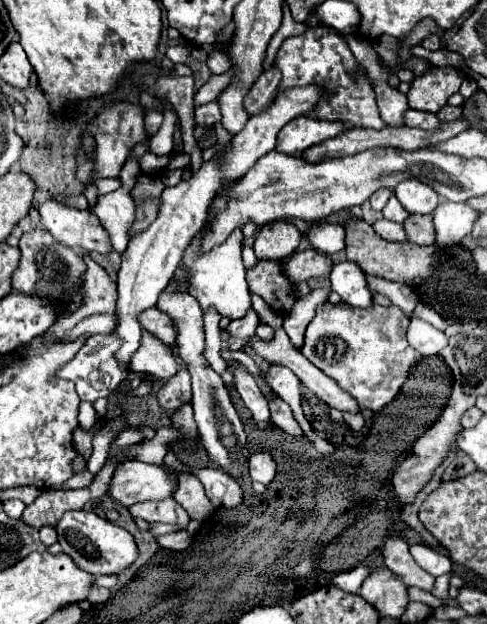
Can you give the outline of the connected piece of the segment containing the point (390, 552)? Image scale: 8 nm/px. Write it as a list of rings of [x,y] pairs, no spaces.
[[[394,531],[388,535],[382,547],[382,557],[384,557],[384,565],[392,569],[408,587],[416,585],[420,589],[432,591],[434,577],[412,559],[408,551],[408,543],[404,541],[400,531]]]

